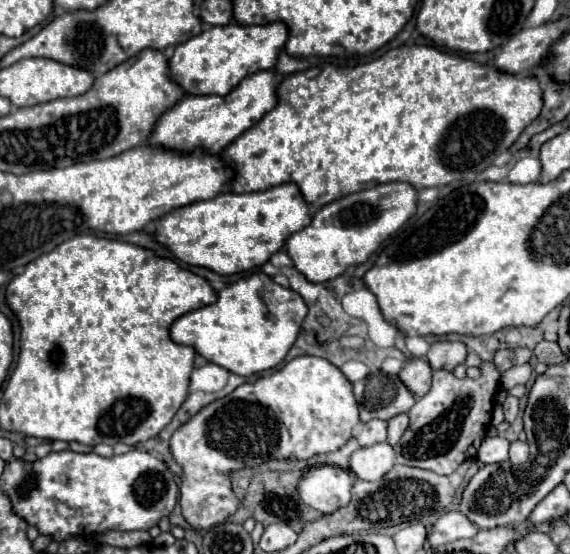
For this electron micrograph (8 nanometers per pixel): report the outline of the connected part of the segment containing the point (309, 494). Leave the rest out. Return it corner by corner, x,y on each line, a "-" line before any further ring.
321,464
305,472
297,484
297,494
307,506
327,514
335,512
335,508
343,508
343,504
351,500
351,484
353,476
347,470

